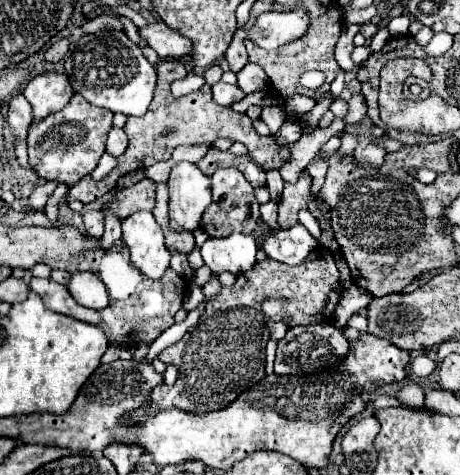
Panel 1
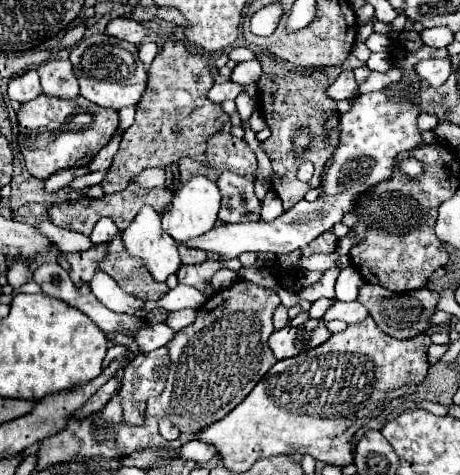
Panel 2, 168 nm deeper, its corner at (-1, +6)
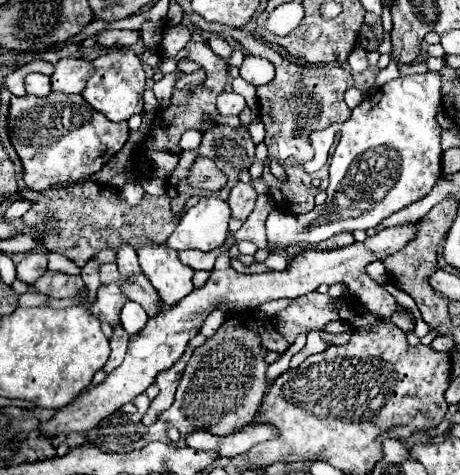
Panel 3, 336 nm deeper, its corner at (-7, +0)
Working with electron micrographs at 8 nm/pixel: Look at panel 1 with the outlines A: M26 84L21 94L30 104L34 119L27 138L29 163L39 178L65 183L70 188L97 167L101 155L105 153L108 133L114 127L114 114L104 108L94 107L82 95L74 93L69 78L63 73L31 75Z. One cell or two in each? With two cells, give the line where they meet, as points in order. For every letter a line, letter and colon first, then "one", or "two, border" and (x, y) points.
A: two, border (74, 93), (59, 110), (40, 120), (34, 121)

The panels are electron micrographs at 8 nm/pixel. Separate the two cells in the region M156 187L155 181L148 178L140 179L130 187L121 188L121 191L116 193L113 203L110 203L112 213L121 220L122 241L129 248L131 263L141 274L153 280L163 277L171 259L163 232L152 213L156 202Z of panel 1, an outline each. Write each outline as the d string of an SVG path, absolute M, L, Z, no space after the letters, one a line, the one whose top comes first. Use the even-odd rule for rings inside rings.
M143 178L130 187L121 188L110 203L112 213L123 220L134 211L152 211L155 208L156 187L155 181Z
M142 210L134 211L128 217L121 220L122 241L130 251L130 260L133 266L145 274L146 277L153 280L159 280L163 277L165 270L169 268L171 252L167 249L161 228L152 211Z

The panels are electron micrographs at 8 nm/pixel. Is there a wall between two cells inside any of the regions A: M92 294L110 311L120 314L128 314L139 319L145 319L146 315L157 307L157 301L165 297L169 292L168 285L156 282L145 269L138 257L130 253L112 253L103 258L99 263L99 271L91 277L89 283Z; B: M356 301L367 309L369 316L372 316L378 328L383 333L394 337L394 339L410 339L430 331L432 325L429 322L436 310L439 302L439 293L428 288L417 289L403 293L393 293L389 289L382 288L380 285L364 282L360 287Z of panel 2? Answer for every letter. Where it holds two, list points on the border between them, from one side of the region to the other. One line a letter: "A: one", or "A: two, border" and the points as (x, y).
A: two, border (99, 270), (101, 269), (108, 274), (124, 290), (132, 295), (140, 299), (156, 301)
B: one

